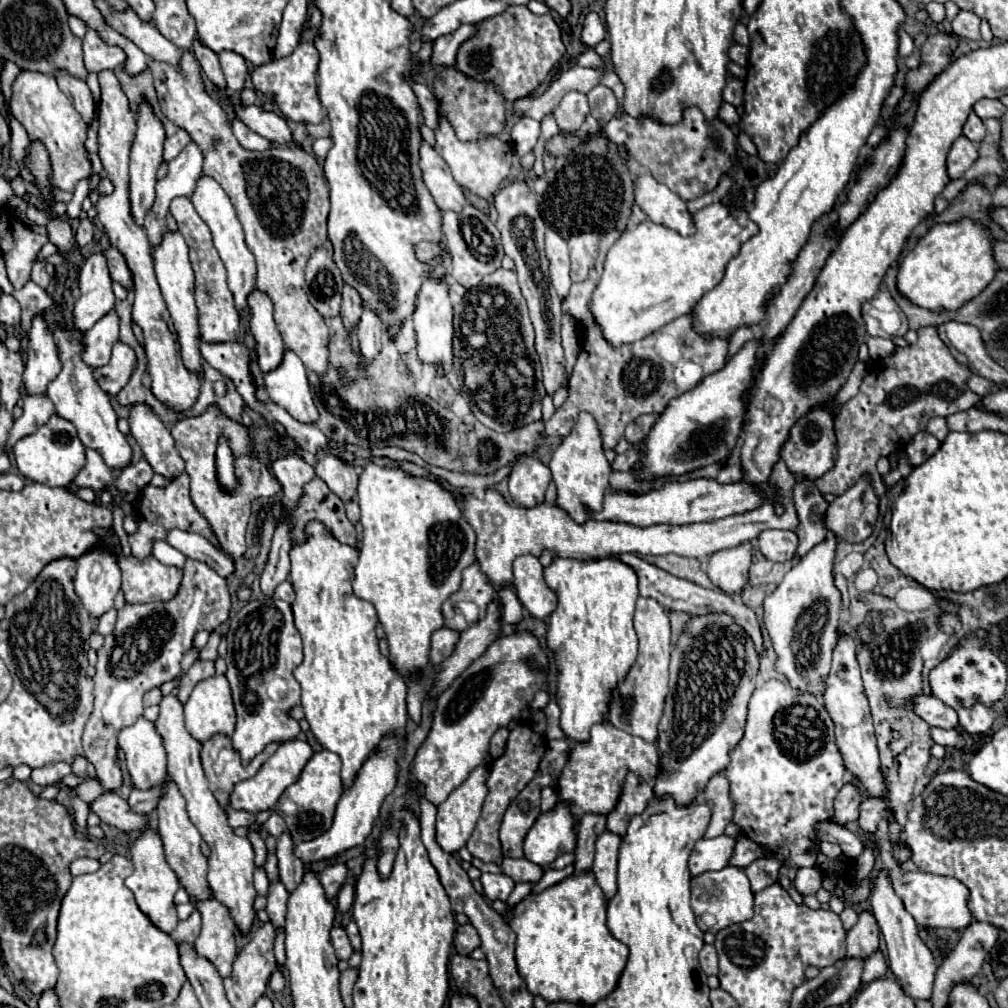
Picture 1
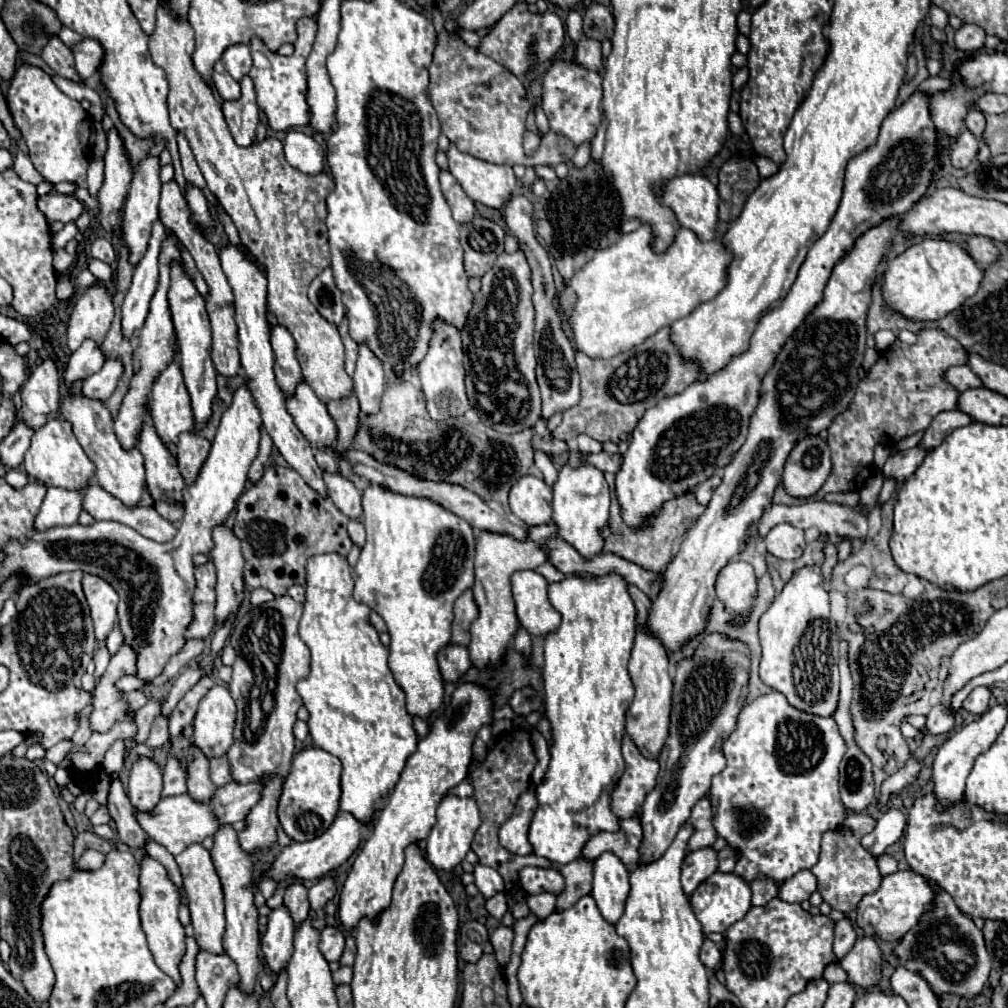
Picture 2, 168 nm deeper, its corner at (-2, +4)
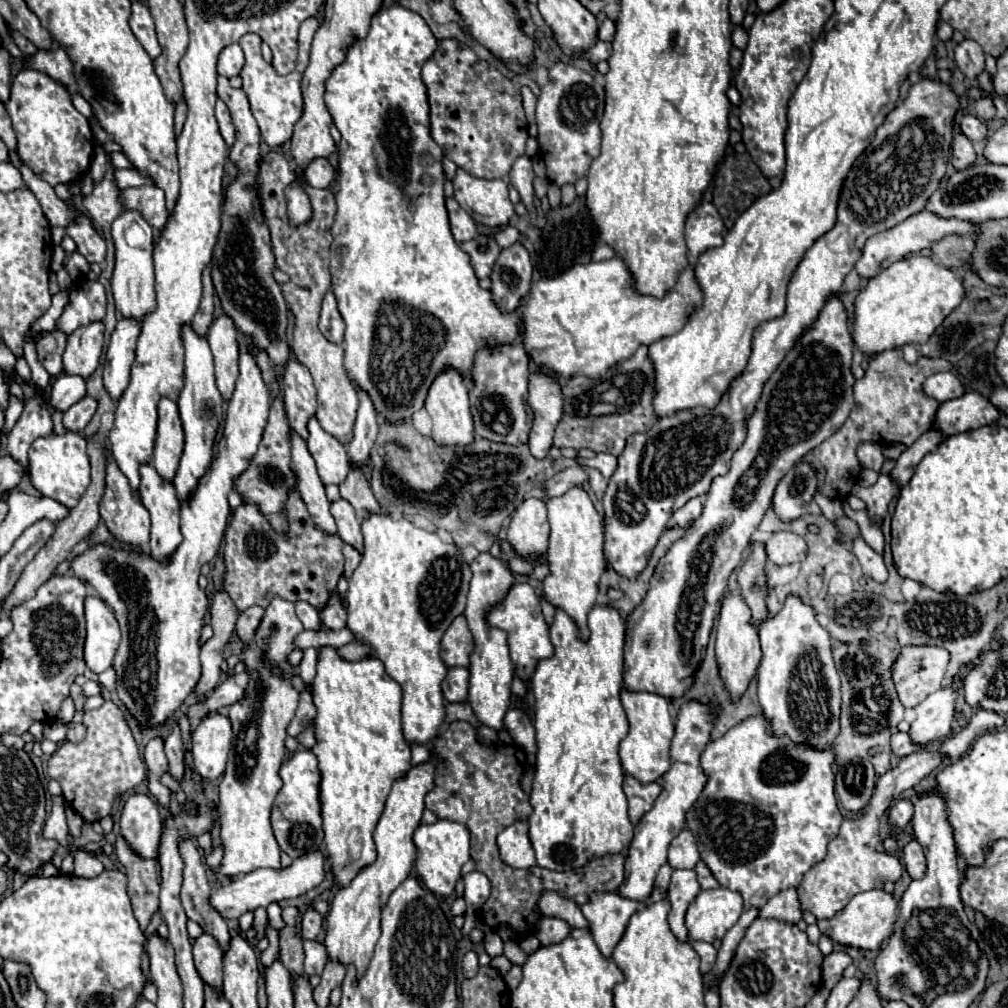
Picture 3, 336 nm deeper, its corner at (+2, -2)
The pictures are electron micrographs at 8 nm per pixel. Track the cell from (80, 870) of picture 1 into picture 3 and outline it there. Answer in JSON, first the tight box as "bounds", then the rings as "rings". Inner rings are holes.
{"bounds":[74,851,104,877],"rings":[[[78,851],[74,857],[74,875],[76,877],[96,877],[104,871],[104,865],[100,863],[100,859],[92,853],[84,853]]]}

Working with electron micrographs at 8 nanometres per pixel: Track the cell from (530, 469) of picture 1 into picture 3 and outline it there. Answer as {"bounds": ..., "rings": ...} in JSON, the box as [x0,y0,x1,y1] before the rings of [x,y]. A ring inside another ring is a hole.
{"bounds":[506,497,548,559],"rings":[[[536,497],[524,499],[512,513],[506,539],[524,559],[538,559],[548,549],[548,519],[546,503]]]}

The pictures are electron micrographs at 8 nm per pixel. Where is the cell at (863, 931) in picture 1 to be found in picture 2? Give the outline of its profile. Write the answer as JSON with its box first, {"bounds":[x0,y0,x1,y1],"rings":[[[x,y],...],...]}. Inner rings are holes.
{"bounds":[840,937,882,989],"rings":[[[872,937],[858,939],[840,965],[848,973],[848,979],[862,989],[872,989],[882,979],[882,953]]]}

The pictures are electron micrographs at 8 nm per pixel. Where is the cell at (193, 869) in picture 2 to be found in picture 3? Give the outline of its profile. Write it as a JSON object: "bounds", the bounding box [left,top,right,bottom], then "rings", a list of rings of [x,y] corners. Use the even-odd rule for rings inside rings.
{"bounds":[192,933,222,989],"rings":[[[202,933],[198,939],[194,939],[192,945],[194,963],[202,977],[202,981],[214,985],[216,989],[222,987],[222,947],[218,939],[214,939],[210,933]]]}

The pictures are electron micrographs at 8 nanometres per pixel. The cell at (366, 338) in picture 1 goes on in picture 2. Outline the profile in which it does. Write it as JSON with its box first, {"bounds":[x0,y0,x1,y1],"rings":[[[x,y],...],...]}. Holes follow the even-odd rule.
{"bounds":[352,345,386,415],"rings":[[[366,345],[360,347],[360,357],[352,379],[356,397],[360,401],[360,411],[364,415],[374,415],[374,411],[378,411],[378,403],[384,393],[386,373],[382,361],[378,361],[376,355]]]}

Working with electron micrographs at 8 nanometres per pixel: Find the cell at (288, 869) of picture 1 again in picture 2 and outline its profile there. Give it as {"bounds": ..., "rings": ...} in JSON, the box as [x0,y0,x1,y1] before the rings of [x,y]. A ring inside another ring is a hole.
{"bounds":[284,883,310,925],"rings":[[[292,883],[284,893],[284,907],[290,911],[290,917],[294,919],[294,925],[302,923],[306,919],[310,905],[308,905],[308,889],[300,883]]]}

